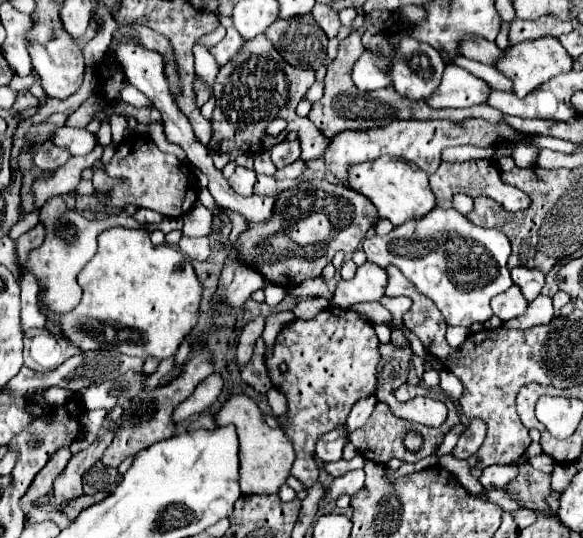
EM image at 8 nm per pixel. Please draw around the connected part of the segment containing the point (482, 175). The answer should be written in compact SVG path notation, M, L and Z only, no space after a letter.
M480 159L480 161L466 161L466 163L440 163L440 167L436 169L436 173L430 175L430 189L436 197L438 205L450 205L450 199L456 193L464 193L468 197L478 197L478 195L486 195L492 197L494 201L498 201L506 211L522 211L530 205L530 197L526 193L522 193L520 189L502 183L500 179L500 169L494 161L490 159Z

